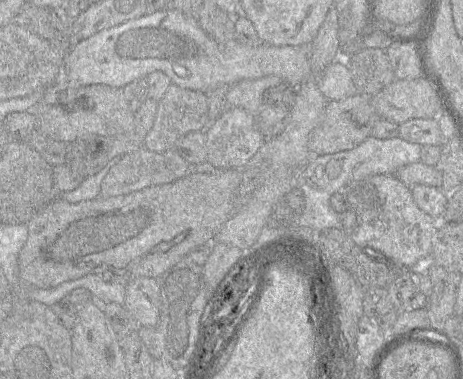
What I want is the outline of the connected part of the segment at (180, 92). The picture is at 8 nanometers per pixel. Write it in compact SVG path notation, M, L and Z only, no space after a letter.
M171 83L164 96L158 102L158 110L152 128L149 130L143 140L143 146L151 151L163 152L169 149L175 149L175 146L186 134L195 131L204 131L209 125L208 117L208 99L204 92L191 90Z

